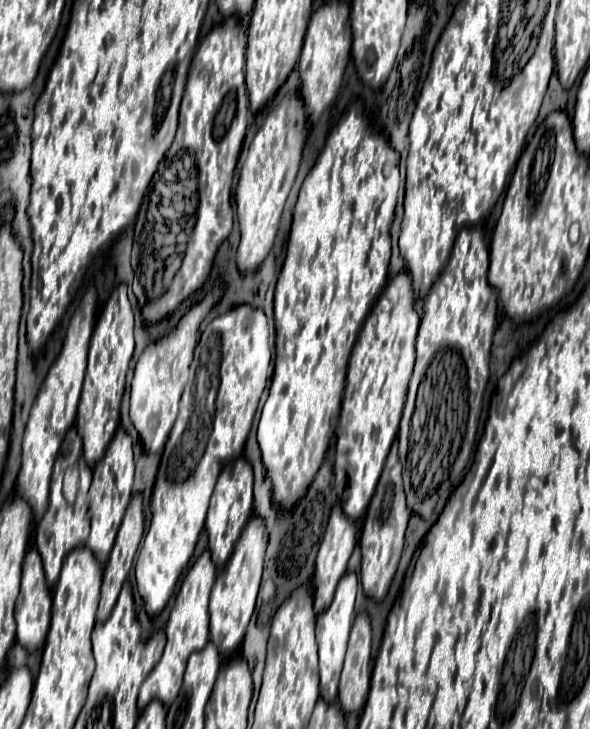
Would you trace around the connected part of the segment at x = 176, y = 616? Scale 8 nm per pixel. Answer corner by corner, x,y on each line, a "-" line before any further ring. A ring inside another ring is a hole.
203,552
197,558
197,562
189,568
187,576
183,578
181,590
179,590
179,594
175,598
175,606
173,606
169,622
165,626
167,646
165,646
165,652
163,652
159,664
151,670
151,674
145,678
145,682
141,686
139,710
143,710
151,700
161,700
161,704
169,706
177,698
177,694
181,690
187,658
193,652
203,650
205,644
209,642
209,612
207,612
207,604
209,604
209,594
211,594
211,588
213,588
213,582
215,582
215,572
217,572
217,568
213,566
211,554

